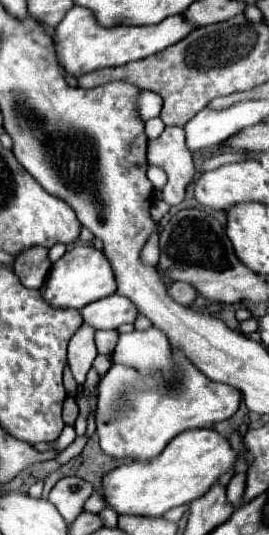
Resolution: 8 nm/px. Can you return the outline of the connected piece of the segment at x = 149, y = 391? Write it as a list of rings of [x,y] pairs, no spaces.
[[[174,350],[178,364],[182,364],[182,384],[178,388],[166,388],[162,380],[150,380],[150,376],[138,376],[132,368],[112,364],[98,386],[98,410],[96,410],[96,434],[100,448],[112,458],[132,458],[150,462],[166,444],[184,430],[210,428],[220,420],[230,418],[240,404],[240,392],[234,386],[208,380],[198,368],[190,366],[186,356]]]

